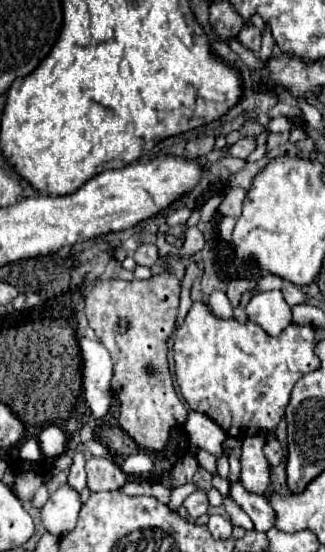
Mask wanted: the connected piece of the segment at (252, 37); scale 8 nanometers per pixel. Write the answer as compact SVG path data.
M247 24L247 26L243 26L243 30L239 32L239 42L243 44L243 46L247 46L249 50L253 50L253 52L259 52L259 48L261 48L261 30L259 28L255 28L253 24Z

